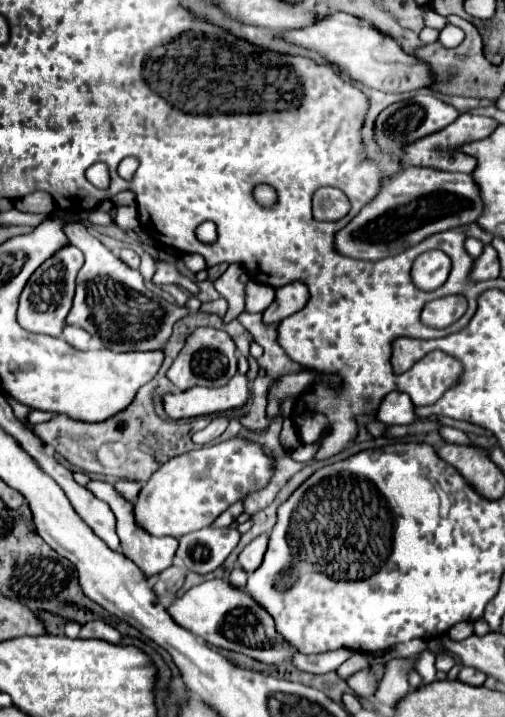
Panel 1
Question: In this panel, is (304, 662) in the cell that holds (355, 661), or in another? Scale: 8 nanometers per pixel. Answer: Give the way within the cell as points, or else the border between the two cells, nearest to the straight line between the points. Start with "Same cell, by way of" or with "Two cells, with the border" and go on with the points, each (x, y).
Two cells, with the border (335, 672), (356, 651)

